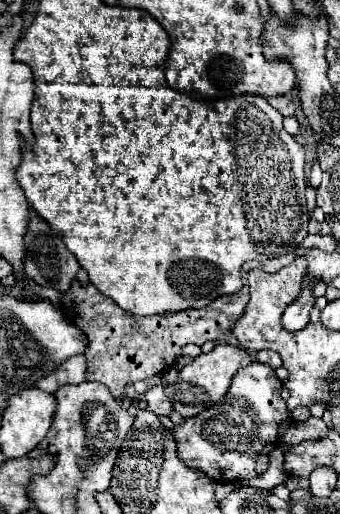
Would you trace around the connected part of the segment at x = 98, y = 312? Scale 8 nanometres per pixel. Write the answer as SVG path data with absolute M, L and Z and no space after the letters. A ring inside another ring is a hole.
M243 272L241 276L243 288L237 294L219 296L203 308L189 308L183 312L169 312L163 316L135 316L131 312L125 312L123 308L119 308L119 304L115 304L115 300L103 296L91 282L83 286L75 278L71 282L71 288L67 292L61 292L61 310L75 326L79 326L85 332L89 340L89 346L85 350L85 378L89 382L103 382L115 398L123 398L127 384L145 380L157 372L171 368L185 344L193 342L201 346L207 340L219 340L223 334L231 332L233 324L245 312L249 300L245 274L247 272Z

